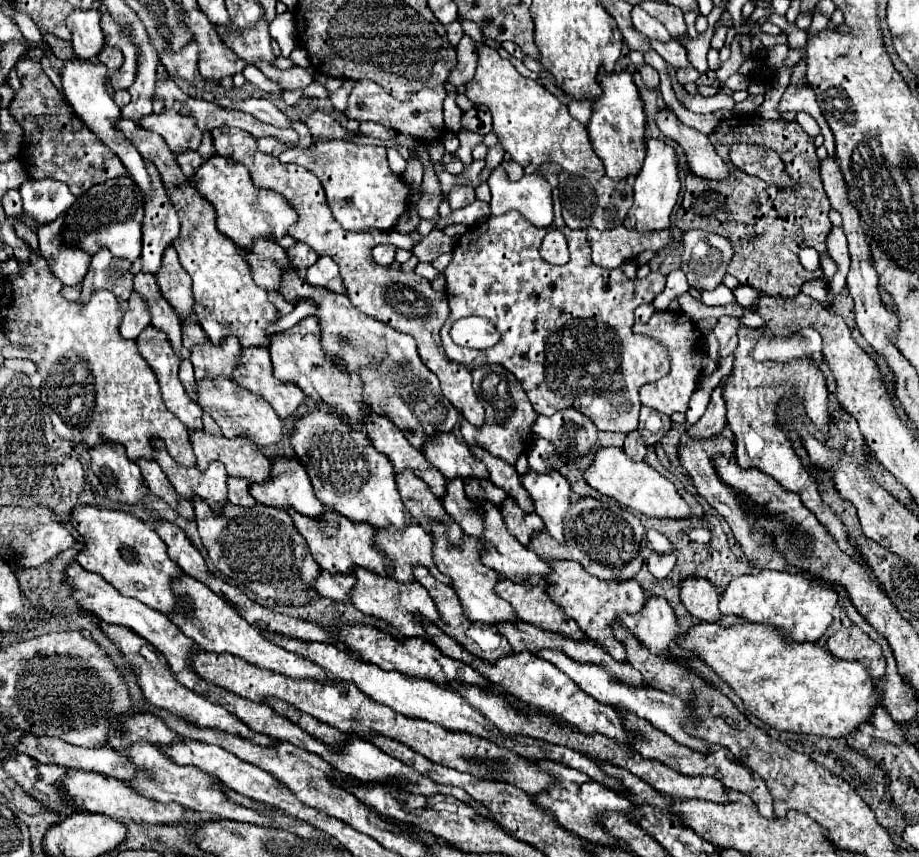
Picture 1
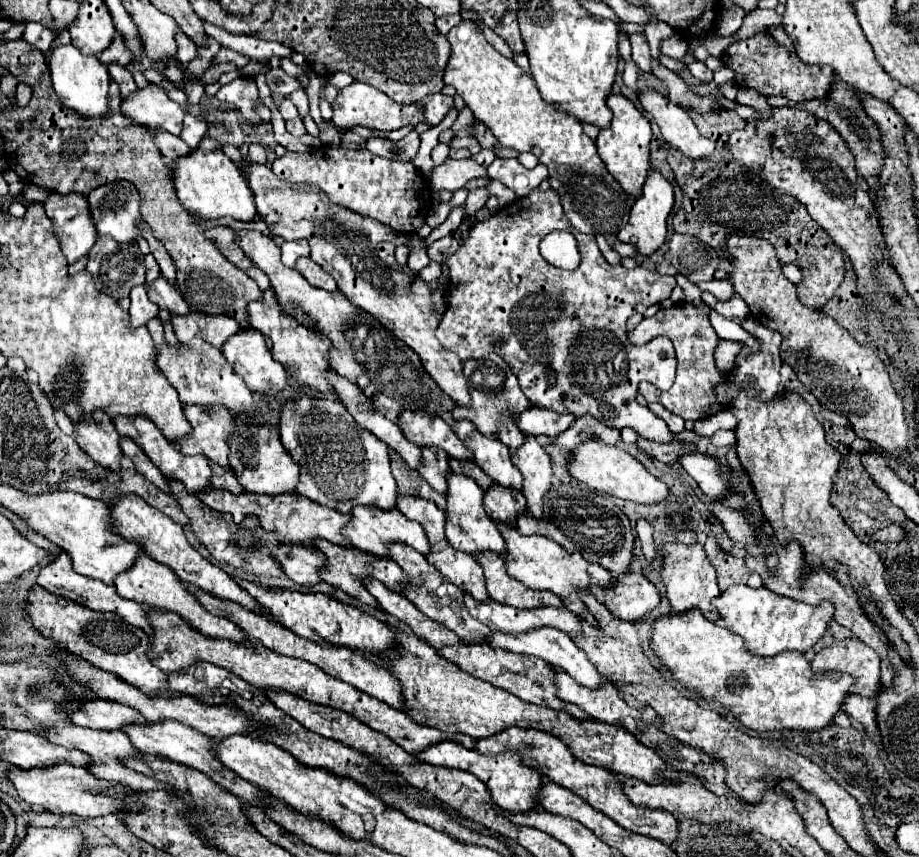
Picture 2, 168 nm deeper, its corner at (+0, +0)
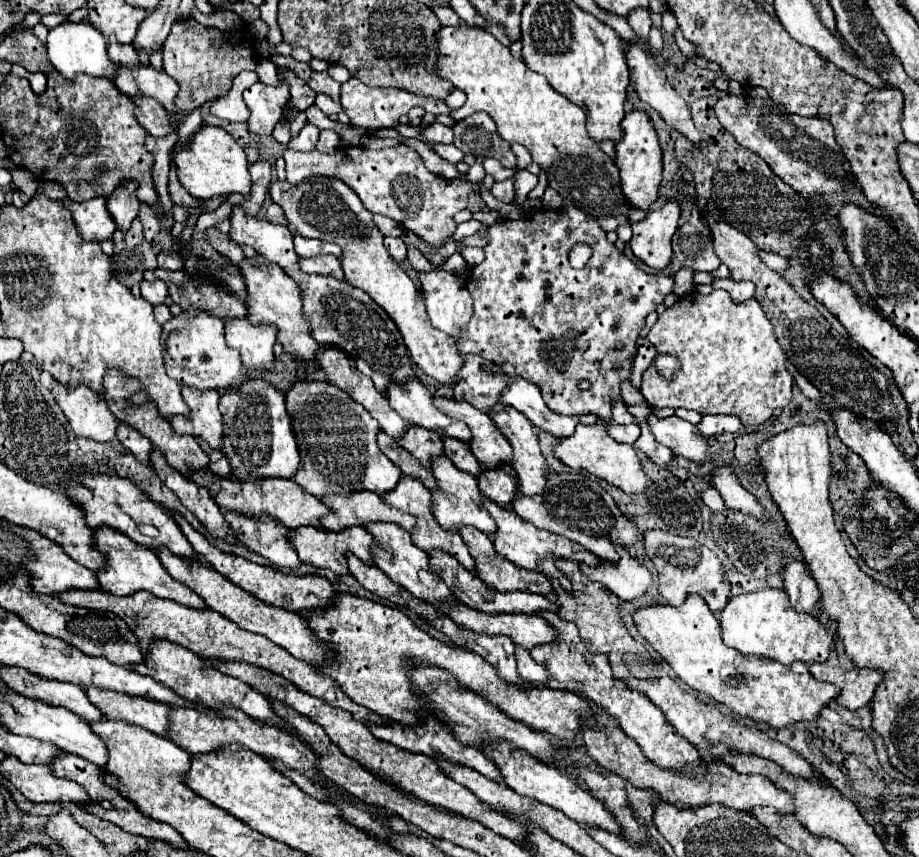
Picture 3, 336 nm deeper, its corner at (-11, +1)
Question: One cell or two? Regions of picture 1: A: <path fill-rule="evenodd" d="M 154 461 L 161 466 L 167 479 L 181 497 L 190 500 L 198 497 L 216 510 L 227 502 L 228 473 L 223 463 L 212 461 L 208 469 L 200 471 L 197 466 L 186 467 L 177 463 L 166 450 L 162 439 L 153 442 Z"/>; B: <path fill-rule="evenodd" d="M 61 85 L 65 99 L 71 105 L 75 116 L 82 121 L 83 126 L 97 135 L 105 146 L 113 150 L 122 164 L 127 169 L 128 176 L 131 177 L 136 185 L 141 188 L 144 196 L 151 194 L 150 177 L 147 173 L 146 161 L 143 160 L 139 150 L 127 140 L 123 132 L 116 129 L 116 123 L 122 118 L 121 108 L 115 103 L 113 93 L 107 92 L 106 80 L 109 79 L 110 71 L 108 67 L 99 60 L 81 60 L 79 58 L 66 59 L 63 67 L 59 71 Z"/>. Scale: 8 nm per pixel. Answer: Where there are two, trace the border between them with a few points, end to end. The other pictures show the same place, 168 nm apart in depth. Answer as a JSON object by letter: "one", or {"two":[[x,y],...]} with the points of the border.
{"A":"one","B":"one"}

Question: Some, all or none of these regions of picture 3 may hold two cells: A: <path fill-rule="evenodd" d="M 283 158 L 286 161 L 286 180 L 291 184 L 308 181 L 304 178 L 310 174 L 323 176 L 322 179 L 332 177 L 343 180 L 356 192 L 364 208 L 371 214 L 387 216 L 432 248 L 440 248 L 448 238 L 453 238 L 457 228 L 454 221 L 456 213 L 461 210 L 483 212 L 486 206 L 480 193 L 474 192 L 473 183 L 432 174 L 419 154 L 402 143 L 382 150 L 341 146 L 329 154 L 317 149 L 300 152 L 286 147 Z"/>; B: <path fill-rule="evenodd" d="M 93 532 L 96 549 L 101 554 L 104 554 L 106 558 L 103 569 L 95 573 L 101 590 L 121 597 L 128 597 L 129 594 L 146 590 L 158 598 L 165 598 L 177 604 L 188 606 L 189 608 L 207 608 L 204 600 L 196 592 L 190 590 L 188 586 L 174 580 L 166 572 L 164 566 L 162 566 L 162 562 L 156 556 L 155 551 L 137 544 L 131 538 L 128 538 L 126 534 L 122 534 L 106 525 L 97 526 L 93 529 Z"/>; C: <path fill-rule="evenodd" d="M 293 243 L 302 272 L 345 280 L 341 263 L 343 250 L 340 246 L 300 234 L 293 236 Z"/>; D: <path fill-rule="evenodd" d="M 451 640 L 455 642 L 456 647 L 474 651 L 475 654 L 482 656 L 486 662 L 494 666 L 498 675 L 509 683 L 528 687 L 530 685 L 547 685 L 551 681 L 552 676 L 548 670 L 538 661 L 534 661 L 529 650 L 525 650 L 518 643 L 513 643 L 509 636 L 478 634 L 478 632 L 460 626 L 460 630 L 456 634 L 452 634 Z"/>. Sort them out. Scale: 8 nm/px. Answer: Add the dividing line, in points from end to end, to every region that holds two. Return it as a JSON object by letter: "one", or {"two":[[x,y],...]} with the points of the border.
{"A":"one","B":"one","C":{"two":[[298,258],[320,253],[332,253],[340,259]]},"D":{"two":[[514,643],[514,658],[517,672],[522,679],[531,684]]}}

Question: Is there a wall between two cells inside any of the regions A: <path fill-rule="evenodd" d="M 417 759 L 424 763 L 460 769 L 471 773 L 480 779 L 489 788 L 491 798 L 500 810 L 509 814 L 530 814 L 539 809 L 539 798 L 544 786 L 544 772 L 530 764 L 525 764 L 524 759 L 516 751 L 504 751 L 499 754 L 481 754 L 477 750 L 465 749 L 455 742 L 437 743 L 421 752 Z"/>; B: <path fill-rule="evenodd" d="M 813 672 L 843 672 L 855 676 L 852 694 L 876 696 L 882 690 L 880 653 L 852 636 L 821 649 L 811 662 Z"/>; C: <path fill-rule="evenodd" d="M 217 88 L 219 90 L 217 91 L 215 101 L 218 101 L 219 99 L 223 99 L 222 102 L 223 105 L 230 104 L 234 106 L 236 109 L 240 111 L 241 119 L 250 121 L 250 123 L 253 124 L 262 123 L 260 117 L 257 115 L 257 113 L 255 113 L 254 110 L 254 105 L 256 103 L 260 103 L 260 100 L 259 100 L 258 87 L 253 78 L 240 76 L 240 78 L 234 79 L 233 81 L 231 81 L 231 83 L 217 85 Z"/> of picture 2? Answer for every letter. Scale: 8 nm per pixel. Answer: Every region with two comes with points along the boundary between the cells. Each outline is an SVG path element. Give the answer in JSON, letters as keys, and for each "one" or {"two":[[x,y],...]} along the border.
{"A":"one","B":"one","C":"one"}

